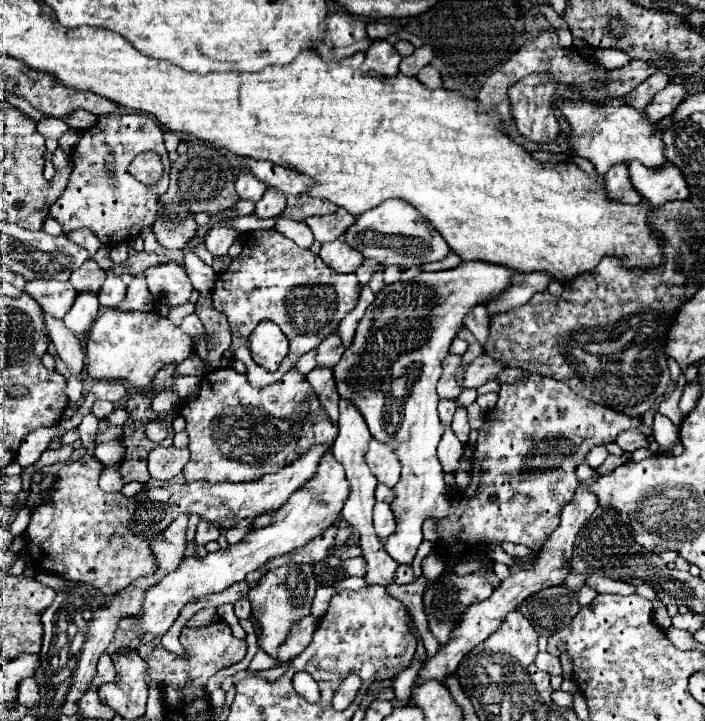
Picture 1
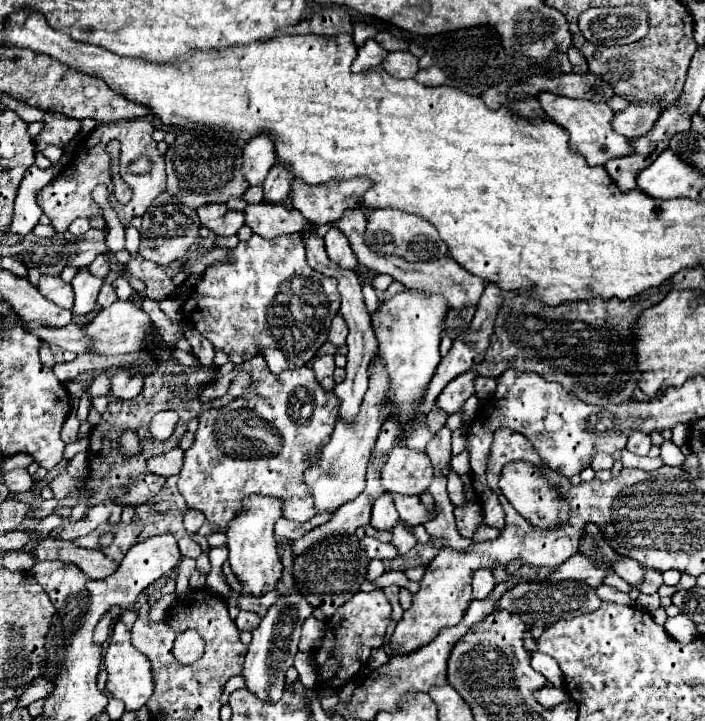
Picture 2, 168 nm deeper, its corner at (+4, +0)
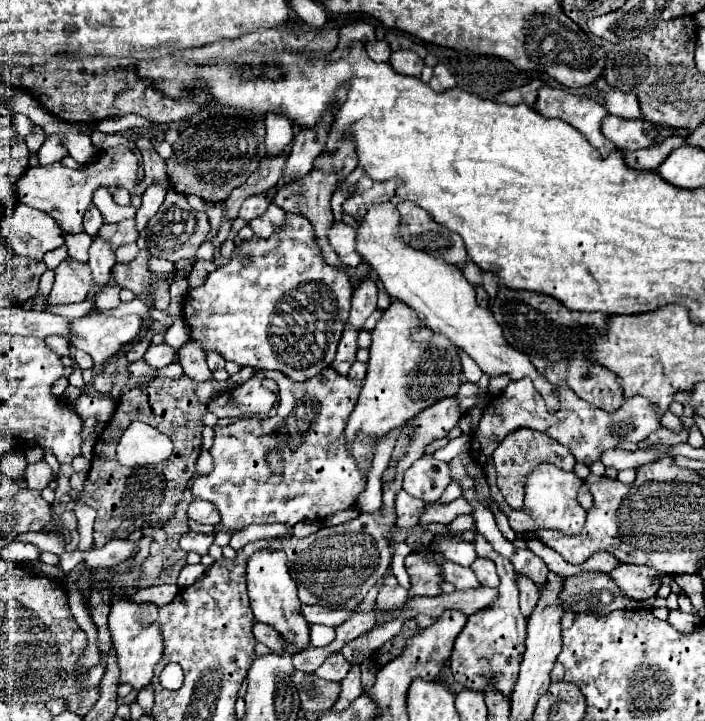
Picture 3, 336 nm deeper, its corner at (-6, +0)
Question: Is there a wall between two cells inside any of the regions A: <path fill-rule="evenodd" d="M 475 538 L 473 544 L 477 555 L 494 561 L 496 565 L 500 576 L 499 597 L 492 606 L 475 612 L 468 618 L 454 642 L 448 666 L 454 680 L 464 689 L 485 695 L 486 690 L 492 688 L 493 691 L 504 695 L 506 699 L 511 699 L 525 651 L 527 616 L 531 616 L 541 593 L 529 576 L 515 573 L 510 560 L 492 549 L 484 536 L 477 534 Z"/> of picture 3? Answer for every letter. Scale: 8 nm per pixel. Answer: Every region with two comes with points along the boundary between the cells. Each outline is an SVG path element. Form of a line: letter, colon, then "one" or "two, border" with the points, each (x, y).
A: two, border (516, 573), (515, 584), (518, 591), (518, 604), (520, 611), (526, 617)

